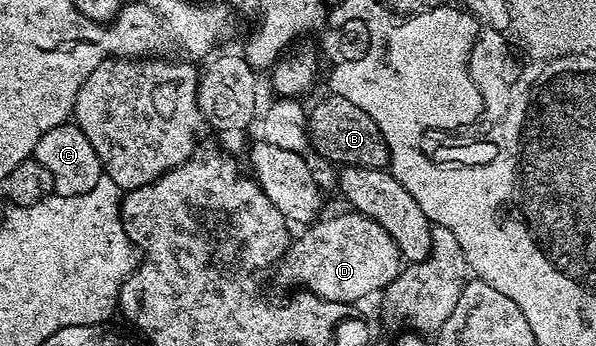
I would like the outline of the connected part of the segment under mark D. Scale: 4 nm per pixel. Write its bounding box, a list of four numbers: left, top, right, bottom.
[275,213,403,304]

